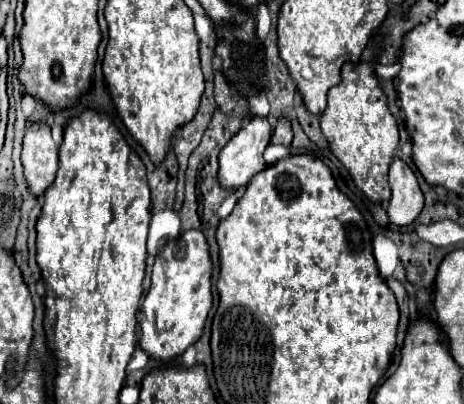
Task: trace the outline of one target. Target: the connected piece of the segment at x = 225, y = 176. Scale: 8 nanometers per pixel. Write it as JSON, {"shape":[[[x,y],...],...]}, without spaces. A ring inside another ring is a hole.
{"shape":[[[246,118],[240,132],[220,152],[220,184],[226,188],[240,188],[248,184],[260,170],[266,168],[264,150],[274,132],[272,118]]]}

